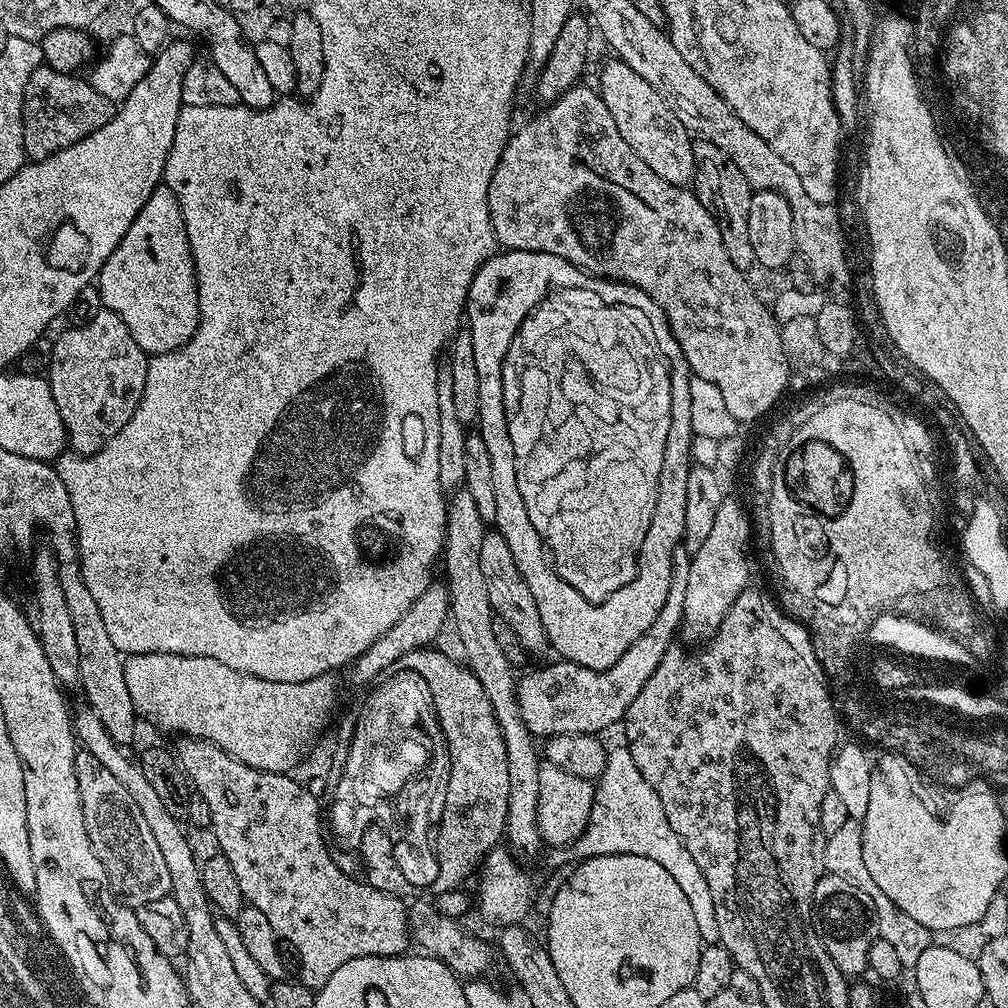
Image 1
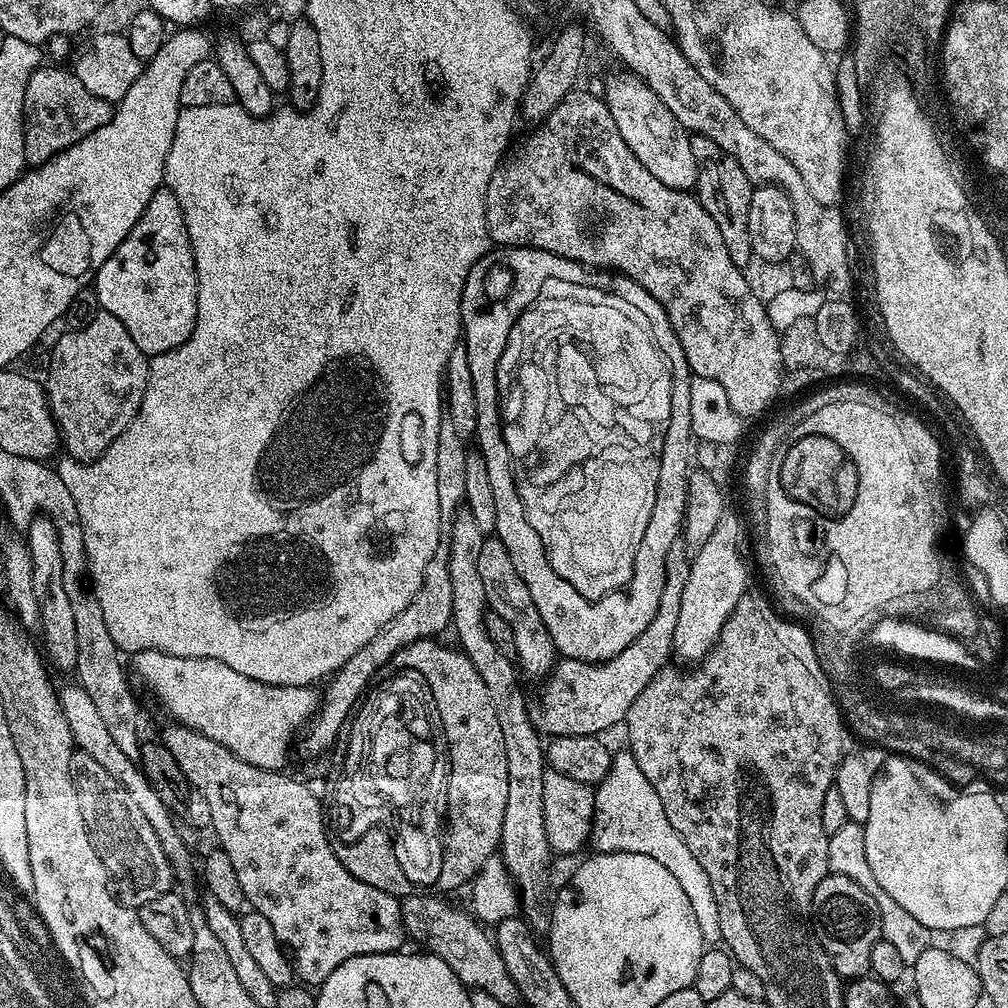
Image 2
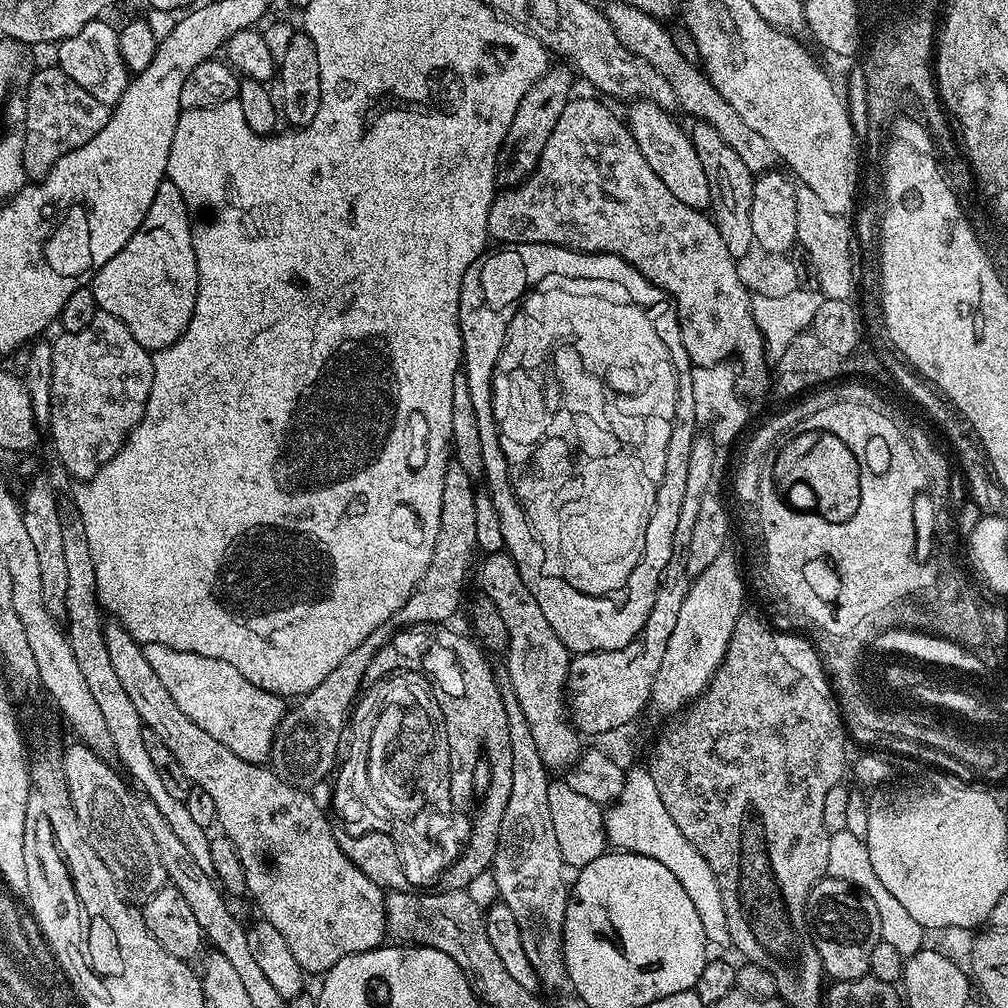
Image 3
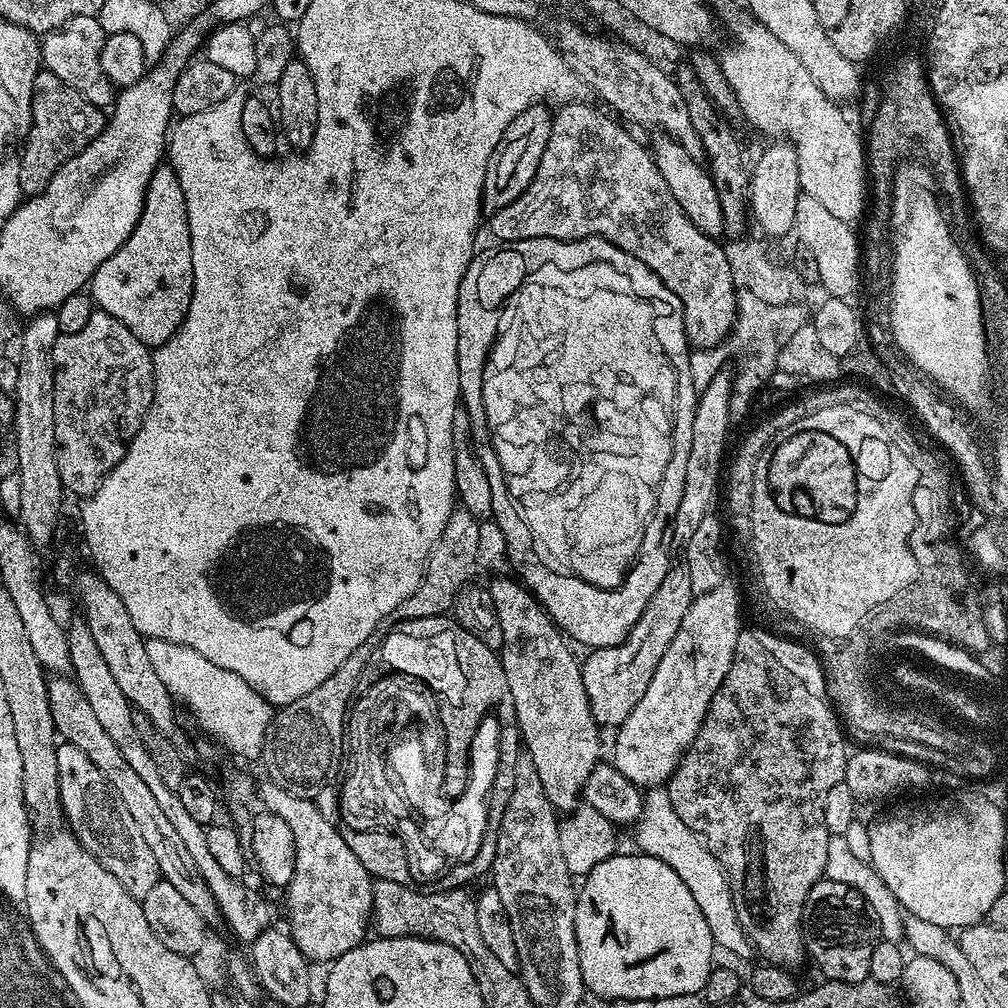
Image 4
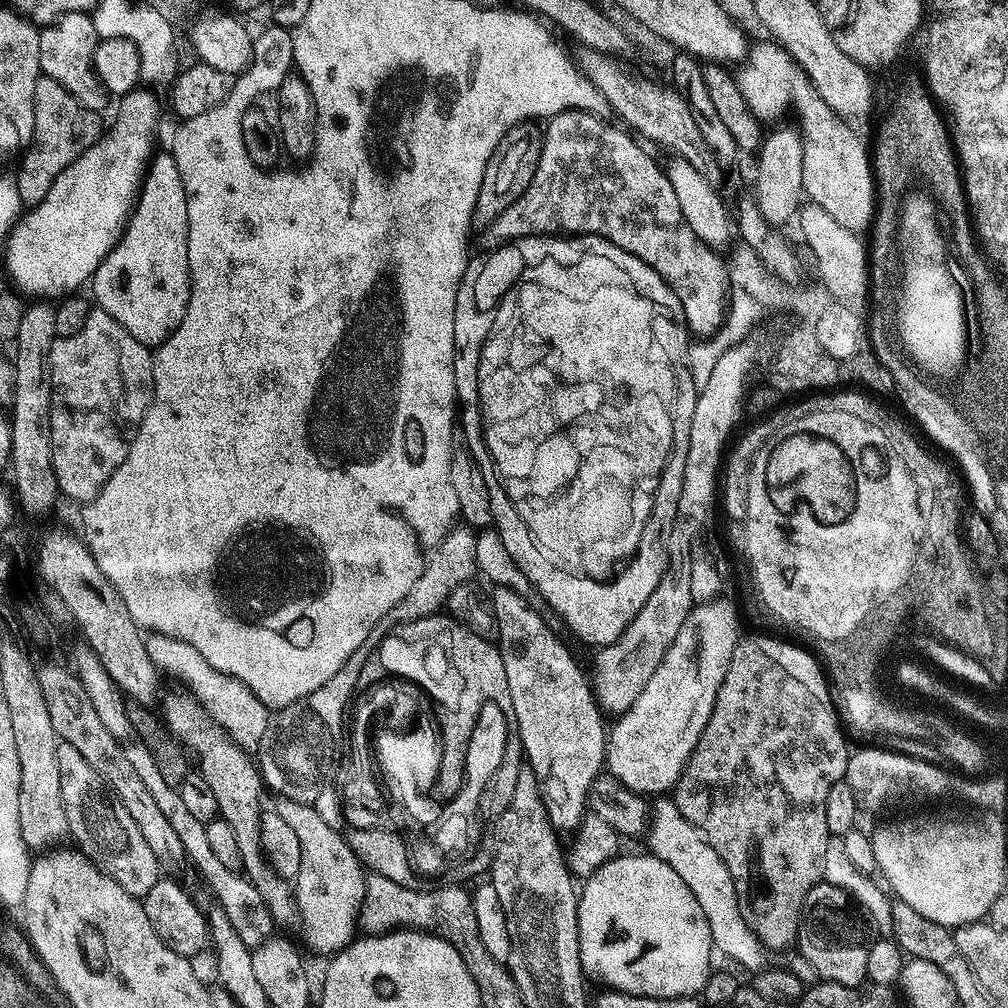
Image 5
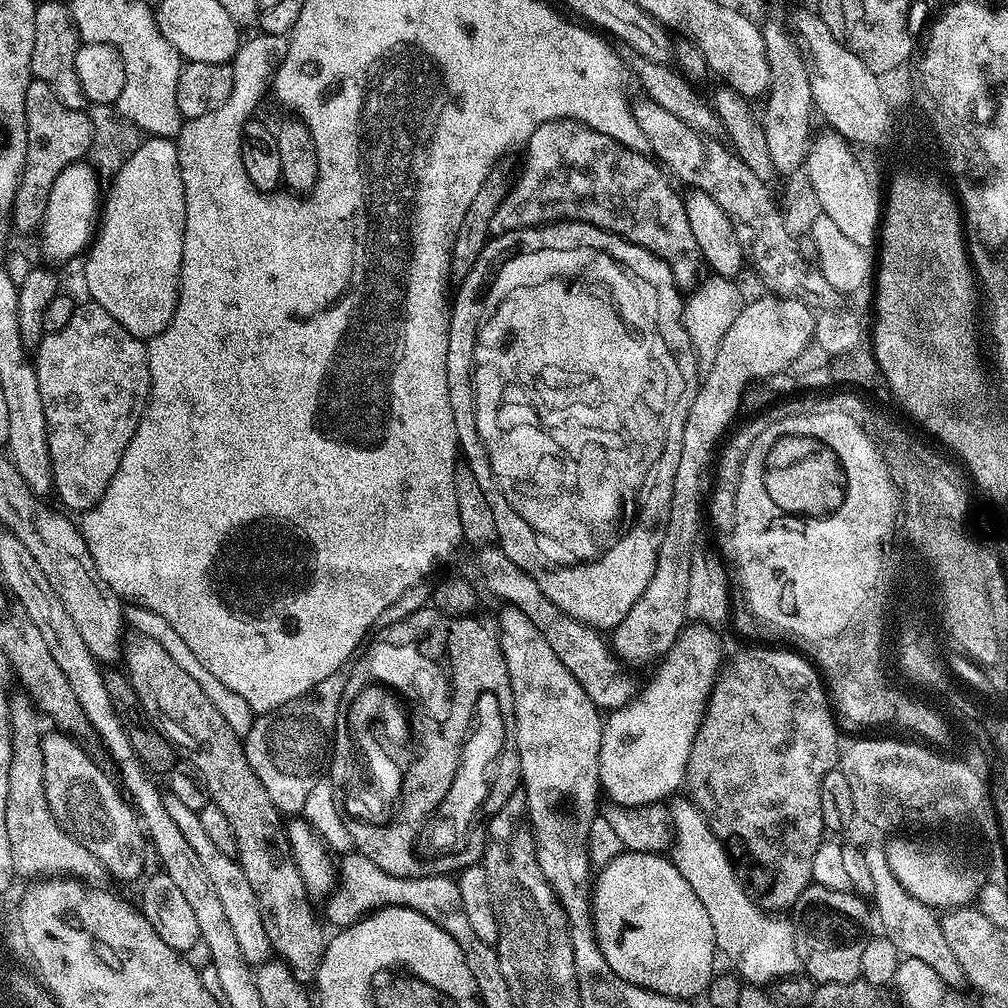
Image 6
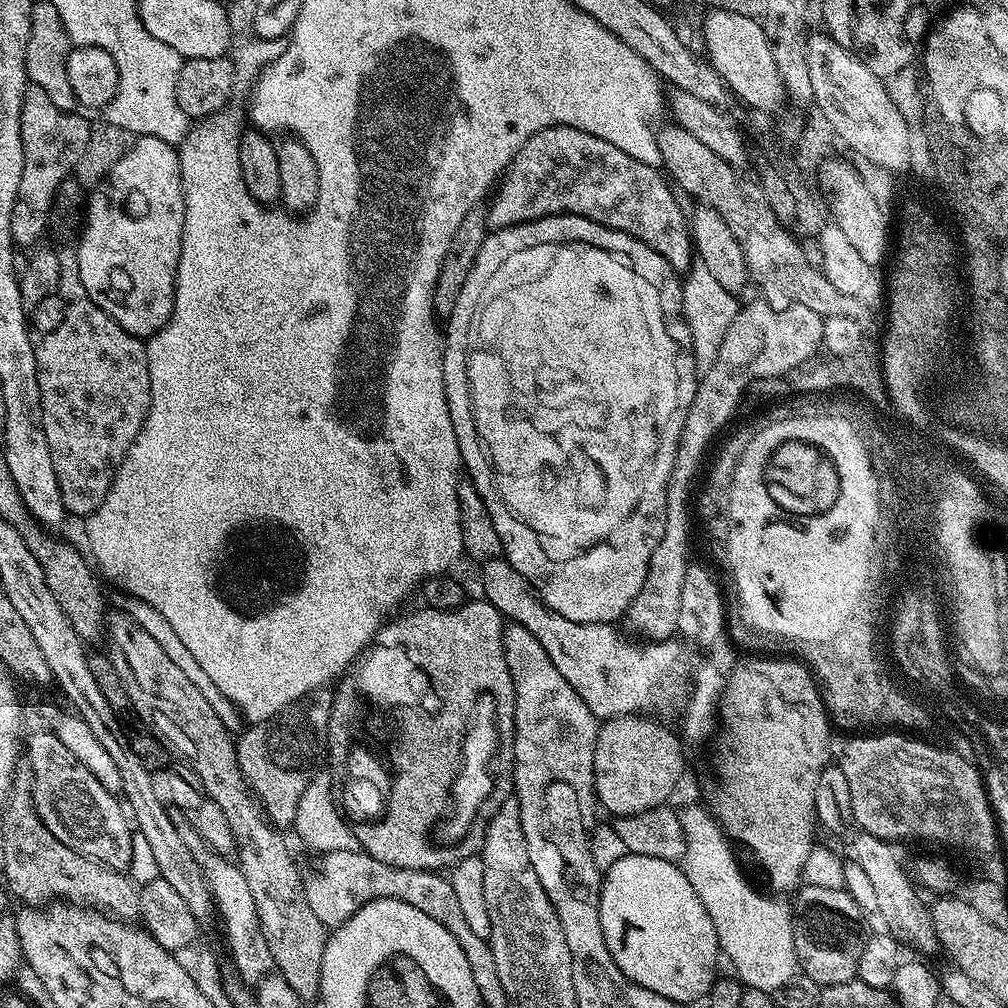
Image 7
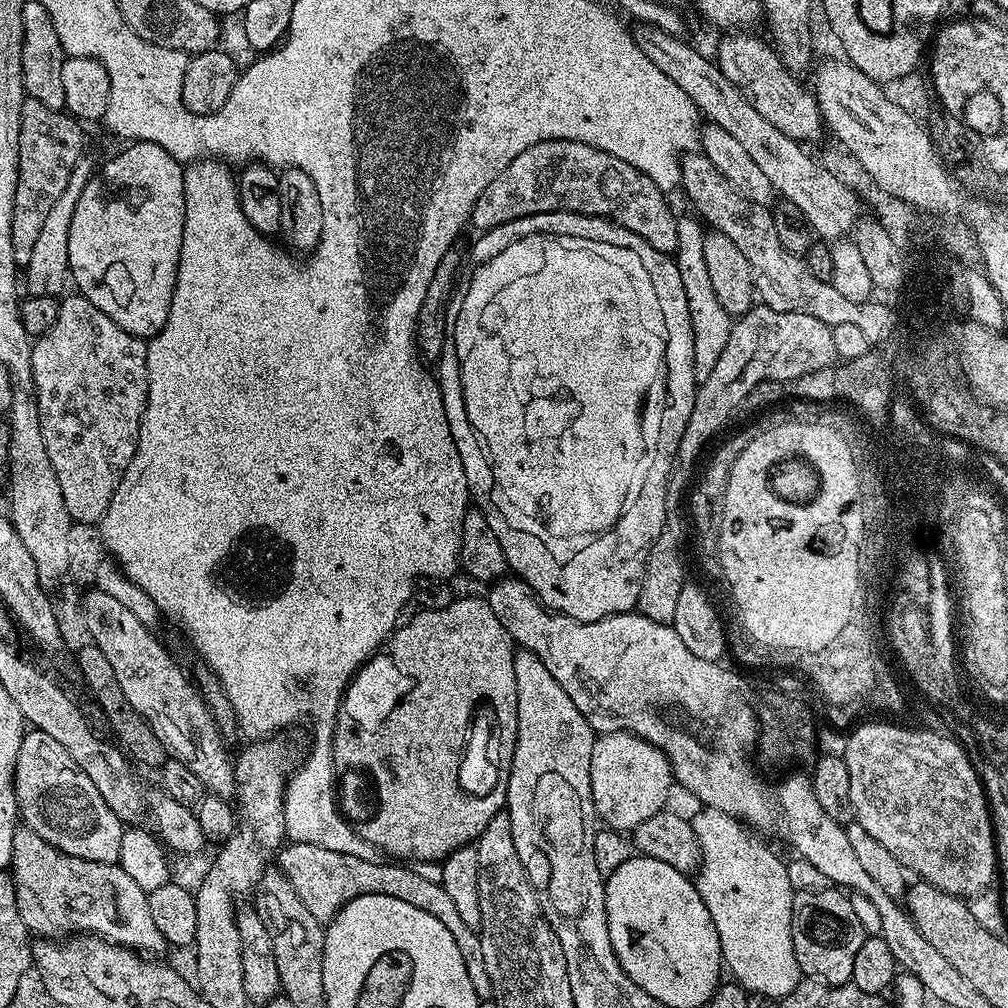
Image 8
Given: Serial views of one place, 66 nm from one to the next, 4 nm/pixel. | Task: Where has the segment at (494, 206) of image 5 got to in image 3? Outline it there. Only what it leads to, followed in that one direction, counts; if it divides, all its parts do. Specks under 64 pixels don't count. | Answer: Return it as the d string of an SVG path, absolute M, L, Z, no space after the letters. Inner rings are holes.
M556 62L548 71L526 90L522 102L518 102L518 110L514 110L514 122L506 130L506 138L496 155L496 183L504 188L515 188L532 173L540 161L542 150L550 140L550 134L562 118L562 110L566 110L568 101L573 99L572 76L574 72L567 63Z

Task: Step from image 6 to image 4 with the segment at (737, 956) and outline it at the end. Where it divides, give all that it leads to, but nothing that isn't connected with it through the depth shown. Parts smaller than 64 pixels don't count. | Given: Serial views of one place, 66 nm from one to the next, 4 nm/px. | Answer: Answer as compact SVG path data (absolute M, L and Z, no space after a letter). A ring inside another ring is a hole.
M663 787L650 788L643 793L644 815L636 821L634 831L636 831L636 844L641 853L646 856L653 856L678 874L686 886L694 894L702 914L706 918L706 926L710 926L712 943L717 949L725 948L728 952L733 952L736 956L752 956L754 949L752 943L746 938L742 926L738 922L738 914L734 914L734 898L728 885L728 880L724 876L724 871L719 862L710 854L710 850L705 846L700 835L678 814L674 814L674 806L670 806L670 798Z

